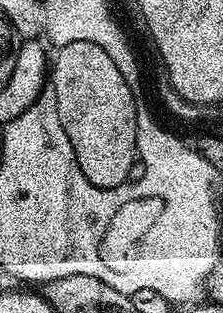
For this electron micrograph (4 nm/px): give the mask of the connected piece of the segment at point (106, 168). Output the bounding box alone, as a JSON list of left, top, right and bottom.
[51,41,139,187]

